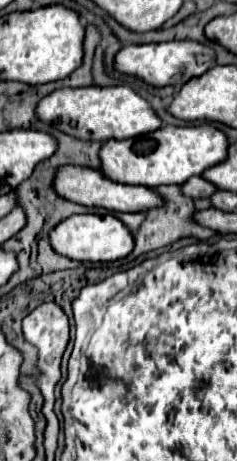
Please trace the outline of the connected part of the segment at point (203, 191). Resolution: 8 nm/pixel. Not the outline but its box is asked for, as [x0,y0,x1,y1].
[183,176,217,198]

